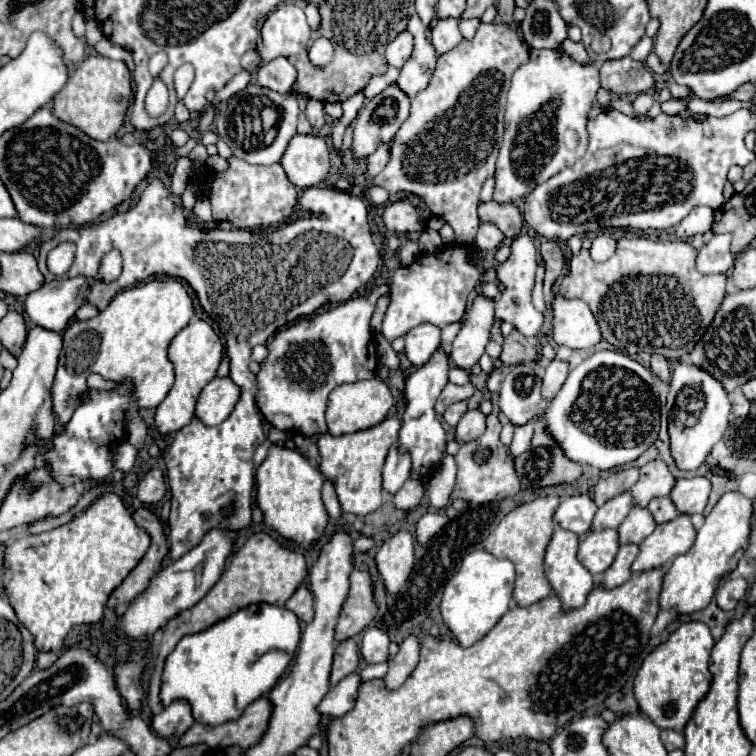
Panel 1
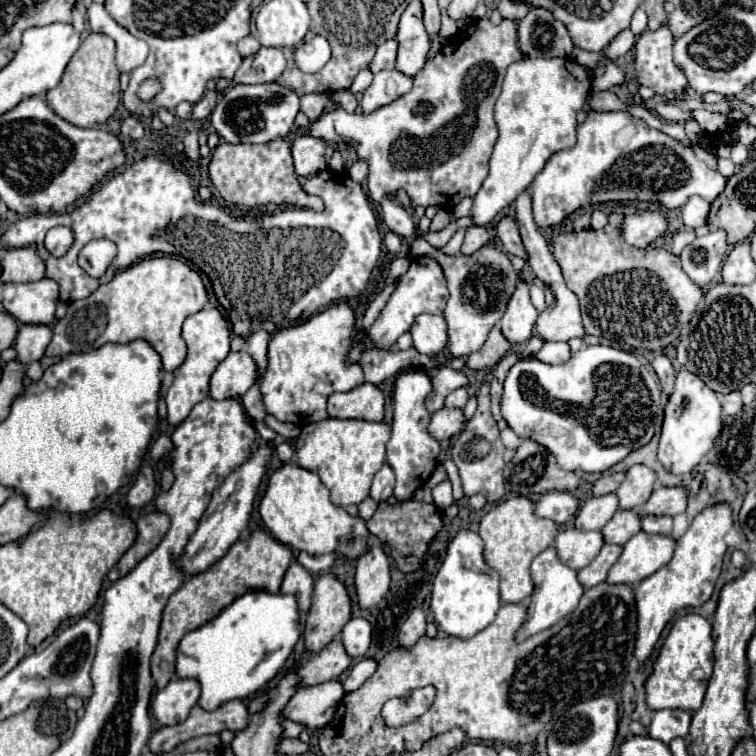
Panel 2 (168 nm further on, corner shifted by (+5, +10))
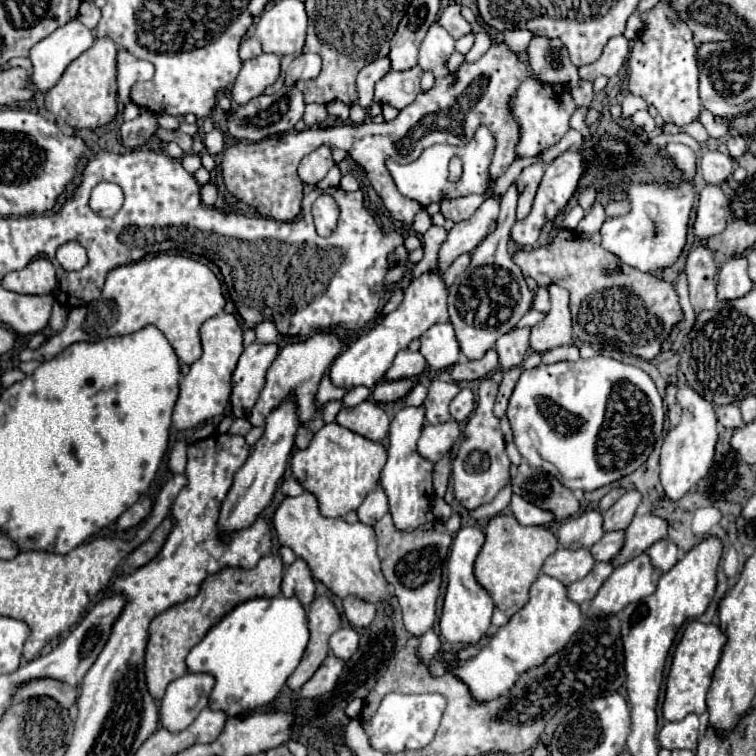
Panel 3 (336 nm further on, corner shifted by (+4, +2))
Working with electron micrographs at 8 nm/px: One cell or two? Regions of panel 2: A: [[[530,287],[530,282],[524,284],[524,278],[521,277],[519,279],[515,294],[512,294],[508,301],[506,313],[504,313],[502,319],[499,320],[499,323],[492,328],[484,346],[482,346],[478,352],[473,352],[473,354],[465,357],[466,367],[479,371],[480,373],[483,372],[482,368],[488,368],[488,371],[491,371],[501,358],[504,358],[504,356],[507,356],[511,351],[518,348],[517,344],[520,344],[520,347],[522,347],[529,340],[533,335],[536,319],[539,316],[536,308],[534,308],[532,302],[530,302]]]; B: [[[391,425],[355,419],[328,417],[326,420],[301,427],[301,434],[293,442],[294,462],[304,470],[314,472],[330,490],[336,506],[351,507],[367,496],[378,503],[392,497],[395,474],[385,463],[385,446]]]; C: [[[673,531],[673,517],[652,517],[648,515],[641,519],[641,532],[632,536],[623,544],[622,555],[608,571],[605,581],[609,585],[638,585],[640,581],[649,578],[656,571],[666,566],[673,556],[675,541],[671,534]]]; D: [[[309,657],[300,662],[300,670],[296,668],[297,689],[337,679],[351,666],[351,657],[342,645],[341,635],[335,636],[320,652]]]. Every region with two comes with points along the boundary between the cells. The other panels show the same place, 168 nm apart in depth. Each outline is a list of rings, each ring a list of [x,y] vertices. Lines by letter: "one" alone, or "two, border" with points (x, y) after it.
A: two, border (499, 324), (500, 332), (514, 348)
B: two, border (384, 462), (373, 475), (368, 490), (369, 495)
C: two, border (641, 531), (656, 533), (670, 536)
D: one

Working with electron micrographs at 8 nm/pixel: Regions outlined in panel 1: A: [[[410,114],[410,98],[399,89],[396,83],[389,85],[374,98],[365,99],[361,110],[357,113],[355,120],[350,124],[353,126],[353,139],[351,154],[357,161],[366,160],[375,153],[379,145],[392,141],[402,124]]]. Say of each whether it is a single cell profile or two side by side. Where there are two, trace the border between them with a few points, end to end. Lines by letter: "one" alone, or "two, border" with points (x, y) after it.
A: one

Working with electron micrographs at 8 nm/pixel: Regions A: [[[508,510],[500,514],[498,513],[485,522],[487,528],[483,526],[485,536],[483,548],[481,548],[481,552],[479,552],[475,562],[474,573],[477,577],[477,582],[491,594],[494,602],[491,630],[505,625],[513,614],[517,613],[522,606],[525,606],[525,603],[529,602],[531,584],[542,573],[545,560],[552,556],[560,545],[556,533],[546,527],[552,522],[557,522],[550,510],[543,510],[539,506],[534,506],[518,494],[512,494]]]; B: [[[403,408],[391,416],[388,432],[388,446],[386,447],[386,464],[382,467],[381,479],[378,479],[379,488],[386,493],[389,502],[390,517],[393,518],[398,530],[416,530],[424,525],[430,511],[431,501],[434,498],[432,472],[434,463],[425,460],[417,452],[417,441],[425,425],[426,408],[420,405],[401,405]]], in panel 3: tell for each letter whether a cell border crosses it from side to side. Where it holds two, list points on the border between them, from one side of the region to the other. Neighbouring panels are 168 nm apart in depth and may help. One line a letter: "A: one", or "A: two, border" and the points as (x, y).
A: two, border (508, 511), (522, 525), (542, 525), (545, 527)
B: one

